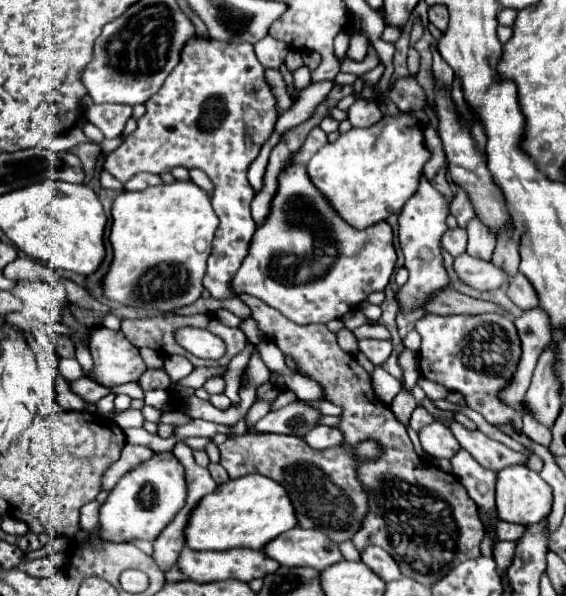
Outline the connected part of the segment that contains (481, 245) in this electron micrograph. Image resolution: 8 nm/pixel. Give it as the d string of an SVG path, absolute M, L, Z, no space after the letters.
M474 217L466 225L466 231L468 231L468 253L480 259L490 259L496 243L496 237L492 235L490 227L486 227L478 217Z

